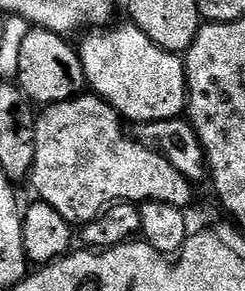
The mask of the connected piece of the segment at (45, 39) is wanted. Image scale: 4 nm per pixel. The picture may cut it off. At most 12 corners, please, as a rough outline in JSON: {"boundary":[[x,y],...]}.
{"boundary":[[26,29],[16,85],[33,102],[76,98],[78,53],[62,35]]}

